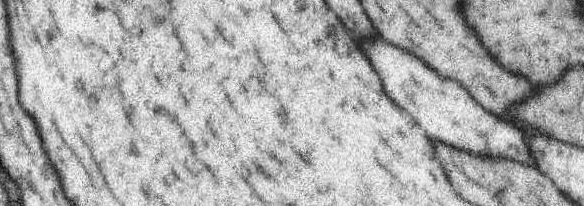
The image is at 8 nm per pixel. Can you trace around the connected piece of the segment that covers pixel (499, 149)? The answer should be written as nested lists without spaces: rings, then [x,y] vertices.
[[[375,35],[375,41],[373,37],[361,41],[361,47],[371,61],[375,73],[379,75],[387,97],[391,97],[401,109],[405,109],[413,117],[413,121],[423,127],[429,139],[441,141],[473,155],[515,159],[519,163],[535,165],[523,135],[509,123],[503,123],[483,111],[475,101],[471,101],[465,89],[457,85],[457,81],[441,79],[435,71],[427,69],[423,61],[417,61],[417,57],[411,57],[411,53],[385,43],[379,35]]]

